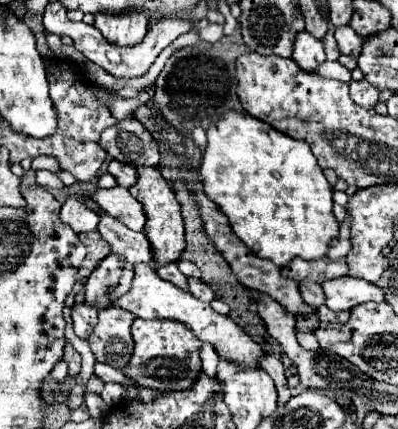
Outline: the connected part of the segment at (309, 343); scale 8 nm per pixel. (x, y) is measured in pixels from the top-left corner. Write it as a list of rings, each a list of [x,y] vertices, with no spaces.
[[[298,332],[296,337],[297,337],[298,343],[303,348],[311,351],[317,351],[319,349],[319,344],[313,333]]]

